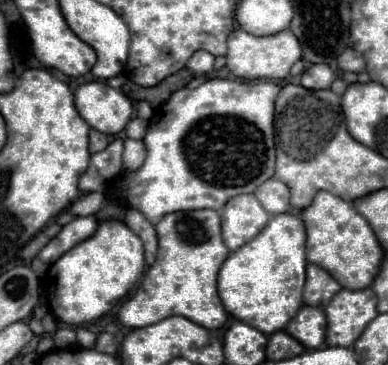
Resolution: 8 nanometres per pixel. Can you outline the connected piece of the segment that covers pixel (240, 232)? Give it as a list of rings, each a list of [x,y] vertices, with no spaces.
[[[254,194],[230,198],[222,210],[222,238],[234,252],[244,242],[252,240],[270,220],[270,214],[260,206]]]

